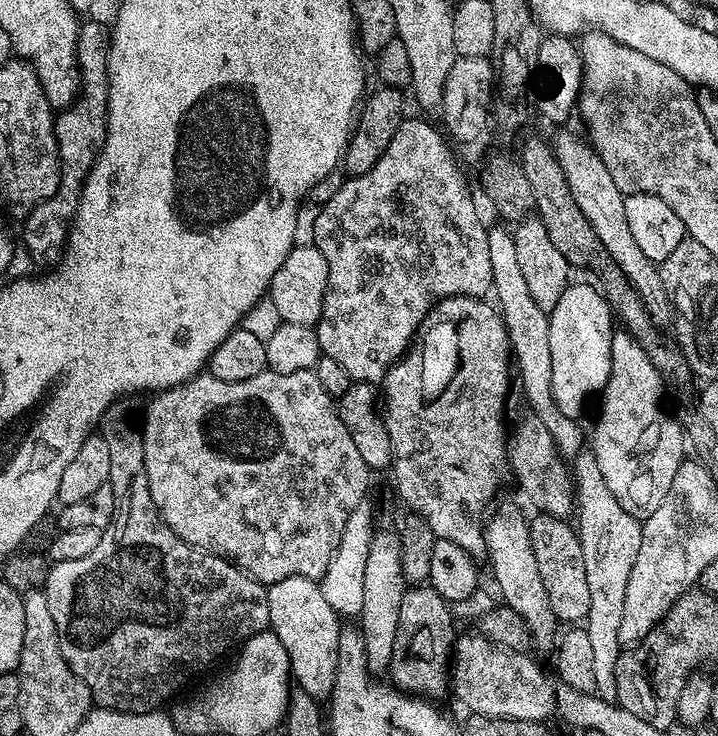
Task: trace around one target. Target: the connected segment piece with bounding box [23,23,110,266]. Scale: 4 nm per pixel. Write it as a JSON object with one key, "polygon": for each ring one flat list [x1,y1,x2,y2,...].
{"polygon":[[85,23,80,30,80,36,76,39,76,62,80,65,80,91,74,103,63,109,56,116,56,145,60,151,60,166,63,169,60,177,60,188,55,196,43,200,37,208,23,217,24,219,24,244,28,252,36,260,52,266,59,261,64,254,64,246,68,243,68,232,72,228,72,220,80,205,80,190,86,179,86,174,91,172,94,157,99,149,103,148,104,140,108,137,108,64,110,49,110,32,100,24]]}

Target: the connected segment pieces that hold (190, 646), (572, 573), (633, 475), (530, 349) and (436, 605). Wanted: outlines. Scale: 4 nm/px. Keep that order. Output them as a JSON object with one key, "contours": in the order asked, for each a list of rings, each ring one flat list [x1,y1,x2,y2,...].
{"contours":[[[120,420,112,424,106,431,106,439,110,446,110,483,114,490,114,518,107,528,103,529,98,542,98,550,94,554,86,554,86,558,78,558,75,562,55,562,49,567,48,581,44,584,42,591,46,594,46,602,50,602,50,614,54,618,54,626,58,626,58,638,62,646,62,654,86,682,86,686,92,692,93,701,99,707,112,708,115,712,155,712,164,704,187,680,195,678,199,672,204,672,215,660,220,660,228,651,239,649,240,645,254,634,265,631,268,628,268,590,260,581,242,571,238,565,223,556,213,556,210,552,201,552,193,544,186,543,164,519,154,506,154,498,150,498,150,486,146,478,146,462,144,461,144,437,141,429,136,428,126,421]],[[536,514,531,517,528,533,530,546,534,550,534,562,538,562,538,574,542,574,542,586,546,586,546,598,550,598,550,610,554,610,557,621,584,622,590,610,590,586,586,586,586,562,582,558,582,542,580,533,575,527,568,525,567,519,559,516]],[[616,330,612,333,612,373,609,376,608,384,605,386,600,404,600,421,596,424,596,437,591,437,590,448,596,453,596,461,598,462,598,470,602,470,602,478,606,482,606,486,610,486,610,494,614,494,614,498,618,500,618,506,622,506,622,510,626,510,626,514,636,517,637,520,643,522,647,520,650,514,654,514,654,510,658,510,658,506,662,506,662,502,666,498,666,494,670,494,670,486,674,482,674,478,678,474,681,464,686,459,686,437,683,428,680,426,679,419,675,415,667,416,664,408,660,405,660,388,662,392,662,372,658,369,657,361,648,357,648,351,632,337,626,330]],[[488,228,490,242,490,270,492,271,492,287,495,303,504,317,504,325,508,328,508,340,514,351,514,364,520,367,520,380,524,383,524,396,528,399,531,411,544,423,546,430,554,438,557,448,565,457,575,457,586,444,586,436,580,433,575,419,562,414,555,405,554,394,551,390,553,377,553,359,550,354,549,313,543,312,530,298,530,290,526,286,526,277,522,275,522,266,518,266,518,253,514,251,514,238,509,229]],[[412,586,402,598,402,610,398,614,398,638,394,638,394,654,388,667,391,683,400,691,417,698,436,698,432,696,449,695,450,692,450,649,454,644,452,632,452,612,449,601,429,586]]]}

